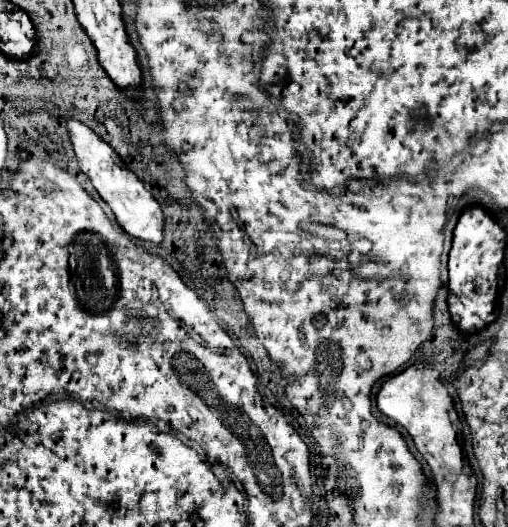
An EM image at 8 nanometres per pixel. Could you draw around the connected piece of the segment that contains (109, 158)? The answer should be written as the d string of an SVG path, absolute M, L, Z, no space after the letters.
M69 121L69 135L71 143L79 161L79 167L83 173L89 175L93 187L101 195L101 199L111 207L111 211L117 217L117 223L131 235L141 241L161 243L163 241L163 209L157 203L157 199L145 189L143 181L127 169L127 165L121 161L121 157L101 139L97 137L89 127L85 127L79 121Z

